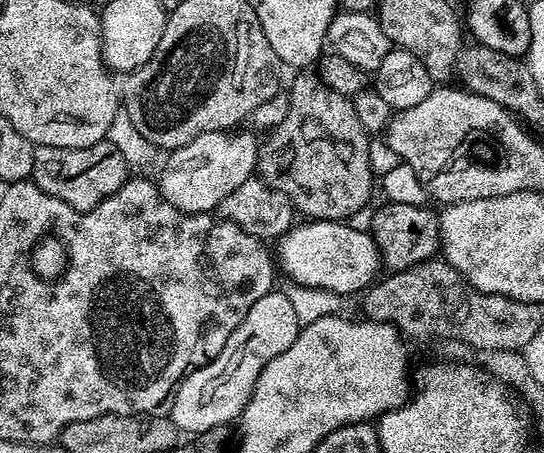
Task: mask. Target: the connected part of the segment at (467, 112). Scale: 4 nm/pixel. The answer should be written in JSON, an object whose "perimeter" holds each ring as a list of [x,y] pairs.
{"perimeter":[[[447,88],[432,89],[431,94],[421,100],[421,104],[413,104],[413,108],[392,113],[385,131],[385,141],[397,154],[400,163],[411,166],[423,176],[435,174],[449,165],[464,149],[463,141],[474,130],[480,130],[485,136],[492,136],[499,130],[499,134],[503,134],[503,142],[507,142],[503,150],[510,147],[515,150],[515,156],[527,154],[527,146],[523,146],[524,127],[512,111],[485,96],[477,96],[470,90],[443,89]]]}

